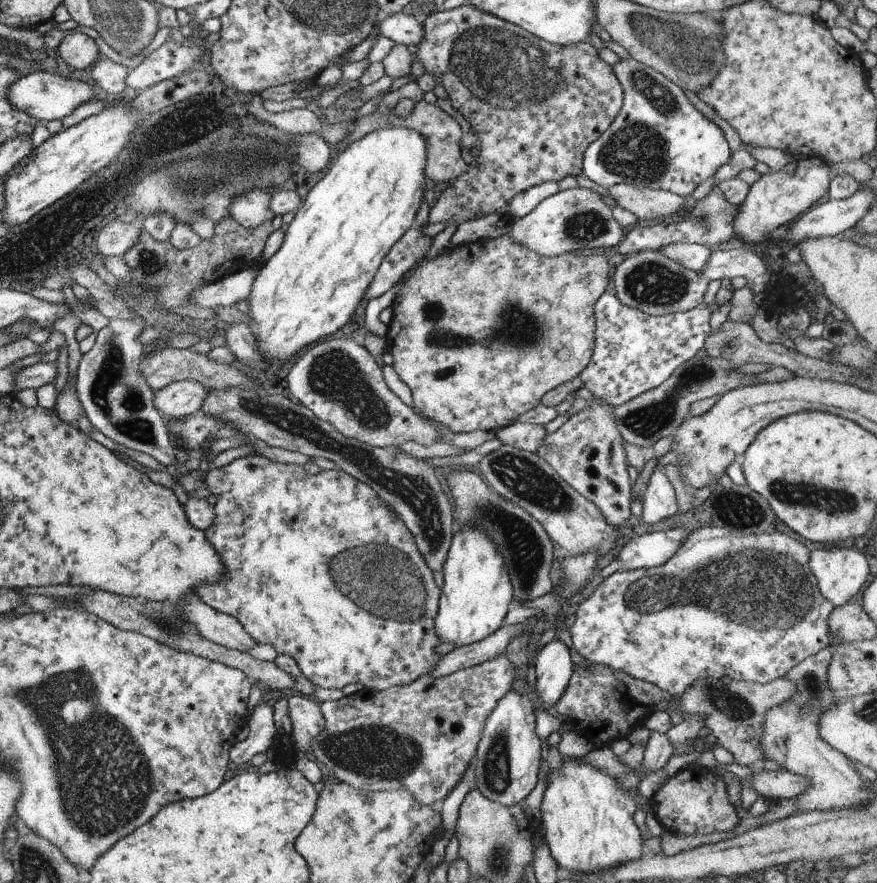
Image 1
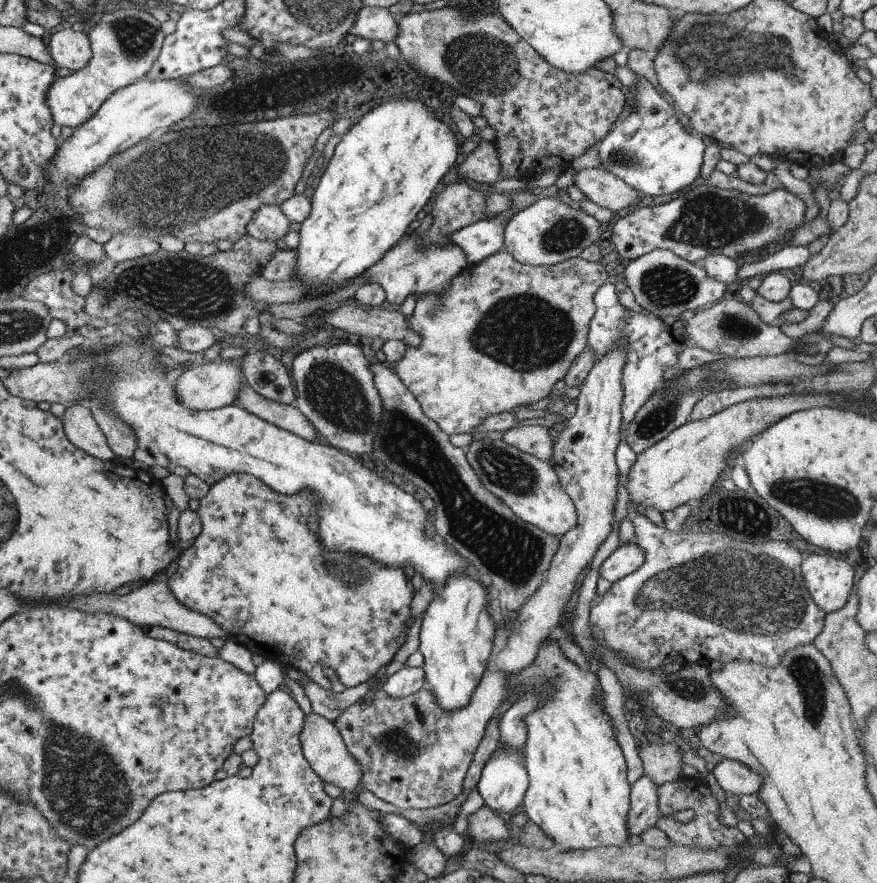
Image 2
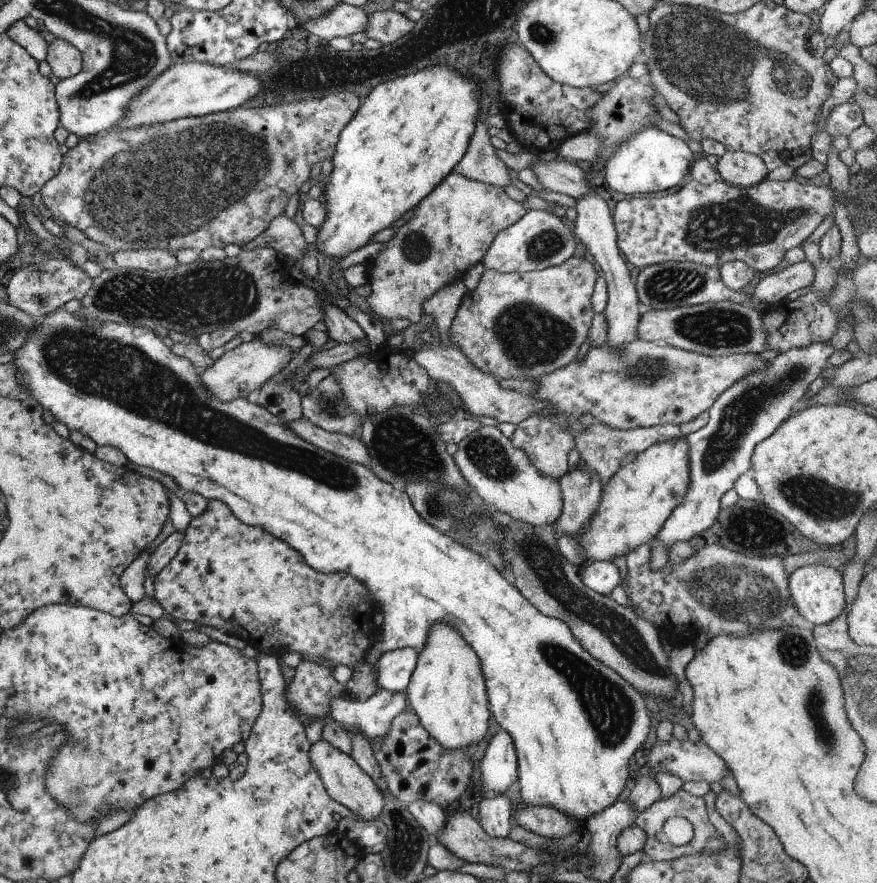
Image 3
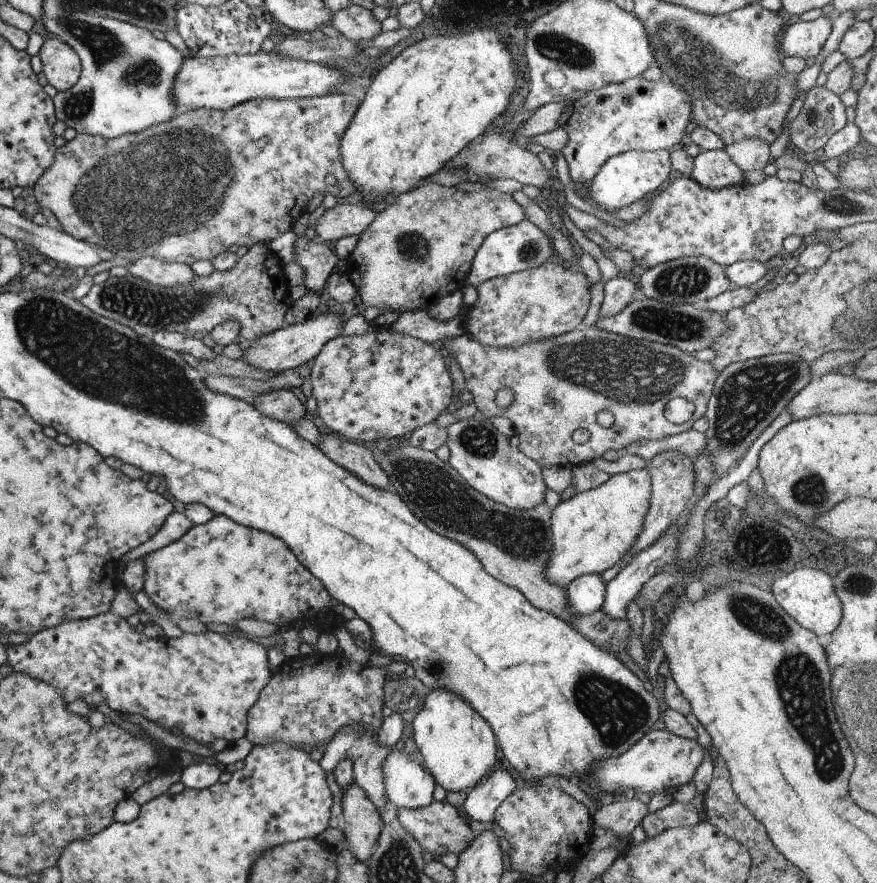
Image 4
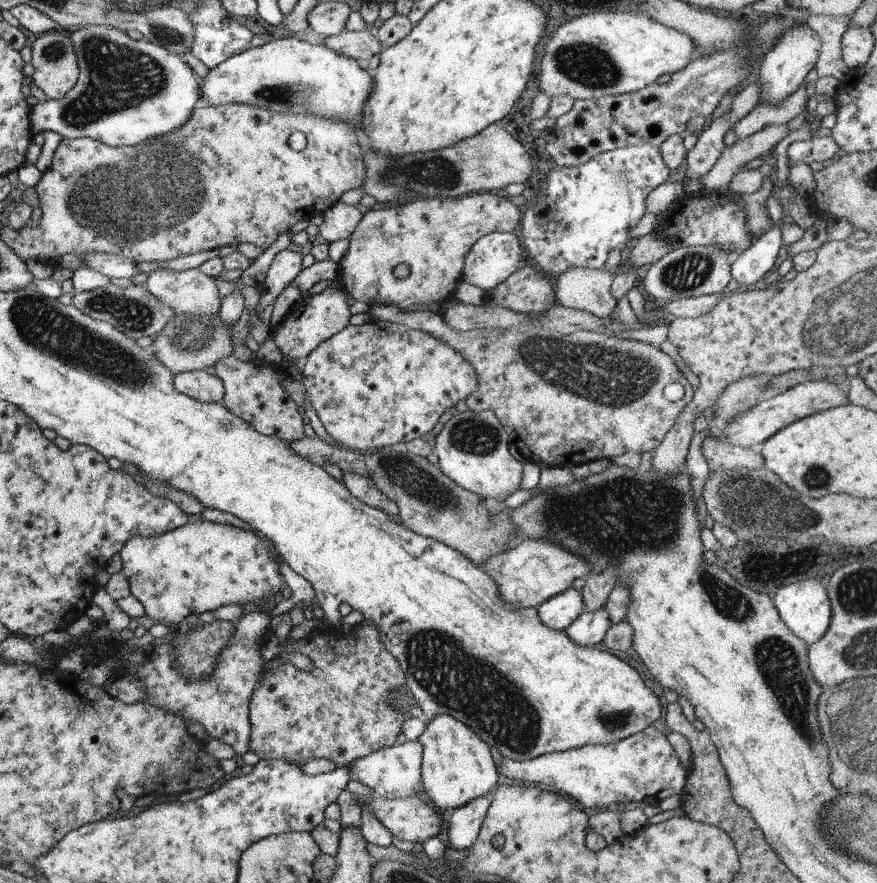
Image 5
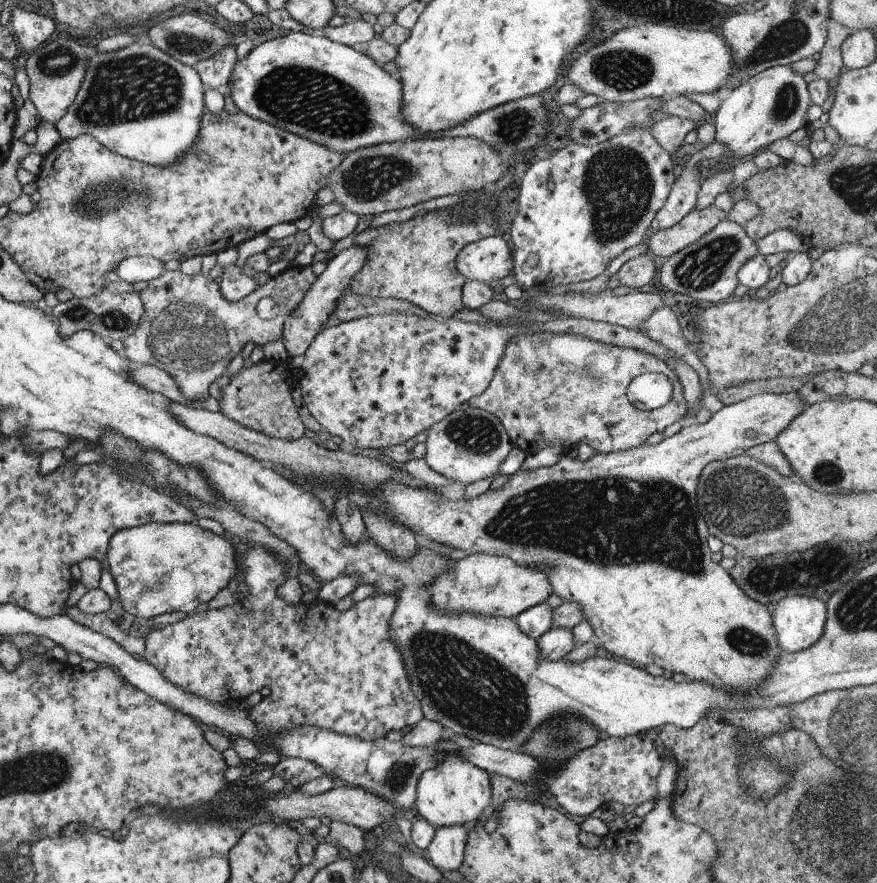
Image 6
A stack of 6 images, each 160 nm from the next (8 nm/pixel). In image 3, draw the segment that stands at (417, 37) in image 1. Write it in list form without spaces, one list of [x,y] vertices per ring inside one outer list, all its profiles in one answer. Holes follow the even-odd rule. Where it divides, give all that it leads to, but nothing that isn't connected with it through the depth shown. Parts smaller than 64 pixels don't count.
[[[341,2],[324,17],[307,23],[297,21],[296,24],[313,37],[322,38],[326,42],[335,36],[351,36],[355,32],[364,31],[367,18],[367,14],[361,7],[354,7]]]

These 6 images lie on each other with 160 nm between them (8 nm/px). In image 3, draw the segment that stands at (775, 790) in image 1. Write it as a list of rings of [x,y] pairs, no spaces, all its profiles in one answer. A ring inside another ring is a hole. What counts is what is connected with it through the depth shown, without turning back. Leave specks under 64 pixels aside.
[[[671,738],[666,743],[655,740],[644,770],[653,774],[664,770],[684,781],[705,780],[710,783],[725,778],[728,768],[703,741],[692,743]]]

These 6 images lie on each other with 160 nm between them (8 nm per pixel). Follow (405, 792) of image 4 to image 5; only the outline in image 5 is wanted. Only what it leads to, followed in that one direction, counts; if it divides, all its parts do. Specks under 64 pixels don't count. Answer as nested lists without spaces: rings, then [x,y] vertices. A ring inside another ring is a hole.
[[[406,740],[403,744],[392,744],[380,748],[367,756],[345,764],[350,779],[357,778],[373,791],[377,797],[404,799],[419,794],[422,791],[420,784],[420,766],[422,748],[417,740]]]

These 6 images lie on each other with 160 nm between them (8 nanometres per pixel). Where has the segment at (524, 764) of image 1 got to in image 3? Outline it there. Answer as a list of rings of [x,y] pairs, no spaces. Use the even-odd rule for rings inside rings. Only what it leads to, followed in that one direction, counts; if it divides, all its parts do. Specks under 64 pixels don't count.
[[[507,794],[485,795],[478,804],[479,826],[490,836],[505,838],[512,827],[513,811]]]

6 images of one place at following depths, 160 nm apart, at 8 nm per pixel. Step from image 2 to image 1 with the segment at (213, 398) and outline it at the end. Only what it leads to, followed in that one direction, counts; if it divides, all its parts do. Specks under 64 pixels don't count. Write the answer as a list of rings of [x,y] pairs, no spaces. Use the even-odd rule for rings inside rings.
[[[175,381],[155,391],[152,407],[169,419],[183,419],[200,410],[209,388],[201,383]]]

